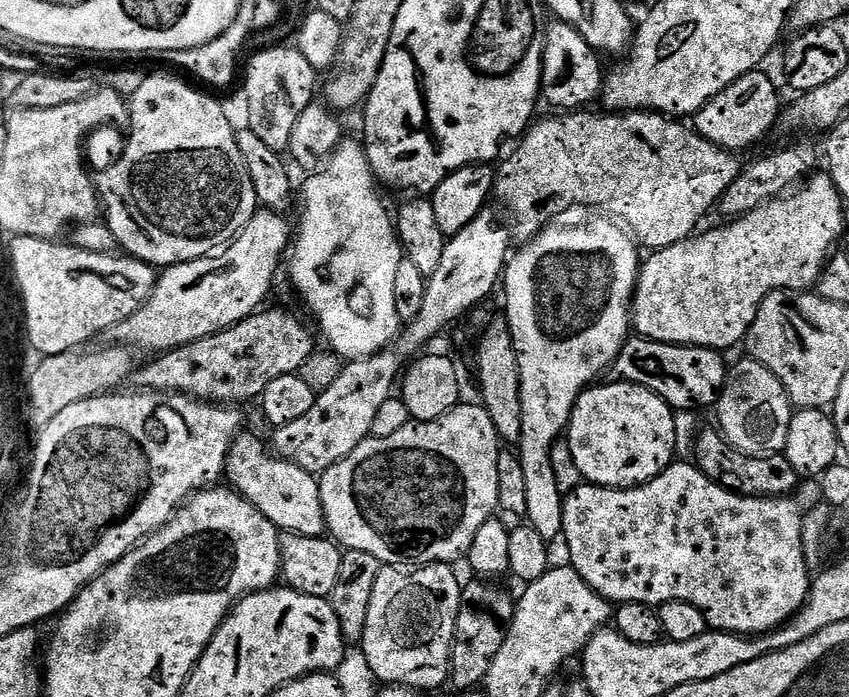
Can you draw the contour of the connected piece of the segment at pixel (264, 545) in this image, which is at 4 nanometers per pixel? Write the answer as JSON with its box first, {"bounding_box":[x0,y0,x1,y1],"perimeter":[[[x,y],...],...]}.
{"bounding_box":[191,487,280,600],"perimeter":[[[227,487],[204,490],[199,493],[200,497],[195,497],[191,501],[198,512],[202,512],[202,528],[206,530],[216,530],[222,534],[230,536],[230,542],[226,548],[230,552],[244,552],[244,558],[238,558],[238,572],[236,580],[232,582],[232,597],[239,600],[242,597],[242,590],[249,594],[267,590],[273,587],[275,578],[280,572],[280,545],[278,543],[277,529],[272,527],[272,523],[265,516],[260,515],[260,511],[248,500],[245,500],[239,492],[229,490]]]}

